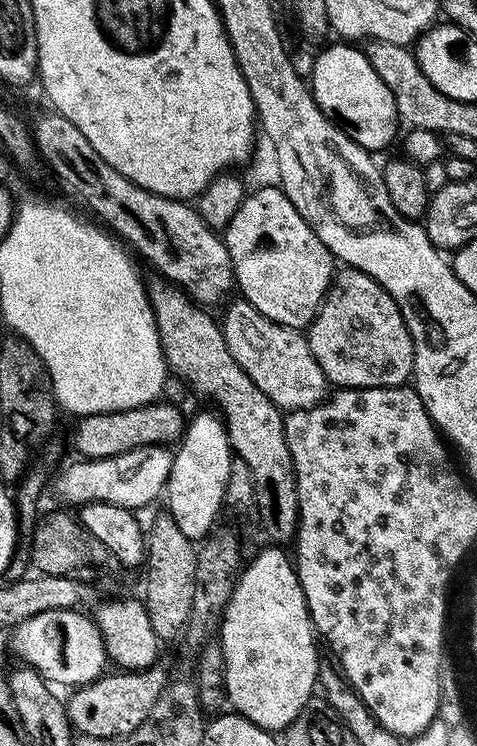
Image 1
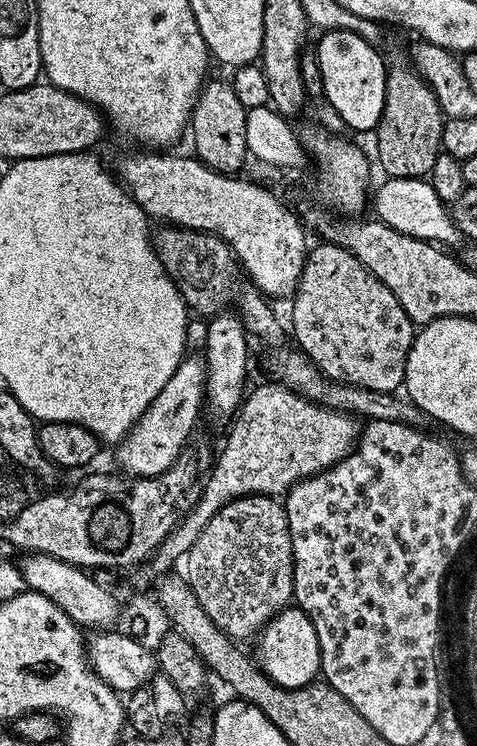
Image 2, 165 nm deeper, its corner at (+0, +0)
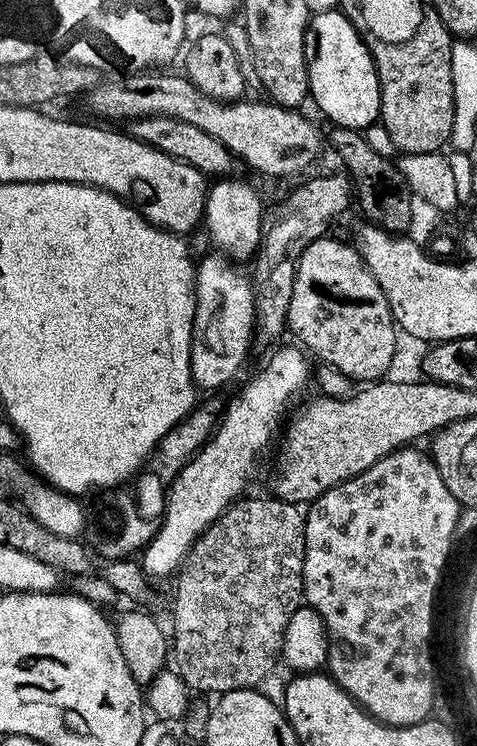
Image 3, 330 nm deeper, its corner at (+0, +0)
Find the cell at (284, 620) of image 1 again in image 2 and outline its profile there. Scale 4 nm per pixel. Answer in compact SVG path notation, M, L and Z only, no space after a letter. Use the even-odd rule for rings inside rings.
M295 606L283 608L266 625L255 644L254 656L259 668L269 679L284 688L305 687L321 675L318 634L314 630L314 622L310 622L310 618L301 608Z

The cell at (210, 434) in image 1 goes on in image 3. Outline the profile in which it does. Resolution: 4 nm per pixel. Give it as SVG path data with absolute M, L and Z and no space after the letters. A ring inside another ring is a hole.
M220 178L208 189L208 200L204 204L203 227L208 227L208 236L217 244L219 251L233 262L251 261L260 251L260 241L264 238L266 216L264 220L264 204L260 196L244 180L232 180L233 178Z

